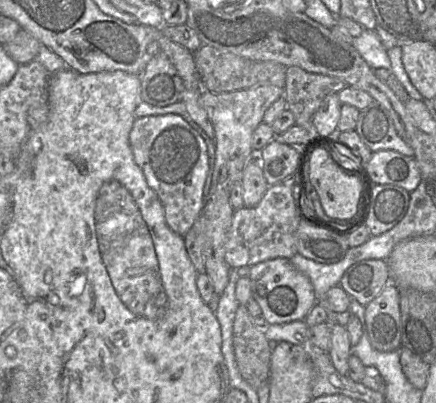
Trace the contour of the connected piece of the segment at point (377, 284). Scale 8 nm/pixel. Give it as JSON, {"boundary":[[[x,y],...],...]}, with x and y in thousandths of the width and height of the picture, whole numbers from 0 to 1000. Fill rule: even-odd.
{"boundary":[[[839,643],[805,658],[791,672],[780,710],[803,737],[839,759],[894,700],[888,645]]]}

